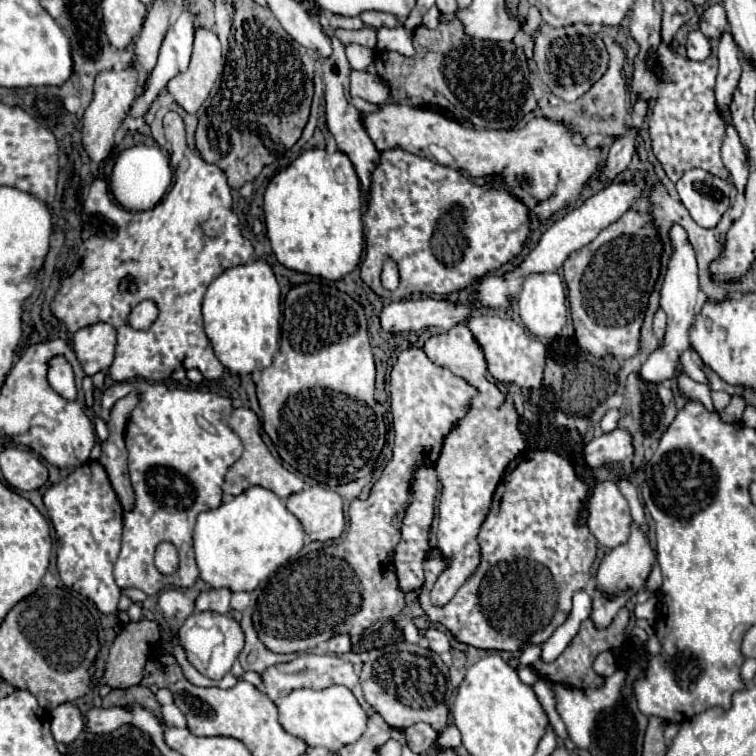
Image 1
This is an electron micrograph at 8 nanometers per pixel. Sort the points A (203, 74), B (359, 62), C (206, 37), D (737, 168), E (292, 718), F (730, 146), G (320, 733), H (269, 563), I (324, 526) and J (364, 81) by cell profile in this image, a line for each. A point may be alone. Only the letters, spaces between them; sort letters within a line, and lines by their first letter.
A C
B
D F
E G
H
I
J

